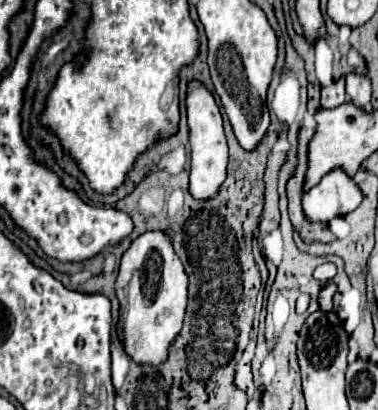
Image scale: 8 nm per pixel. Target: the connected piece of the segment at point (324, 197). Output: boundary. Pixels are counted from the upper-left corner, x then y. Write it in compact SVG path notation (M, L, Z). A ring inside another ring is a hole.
M340 168L326 174L304 198L302 210L308 222L328 224L338 216L346 216L362 202L362 192Z

